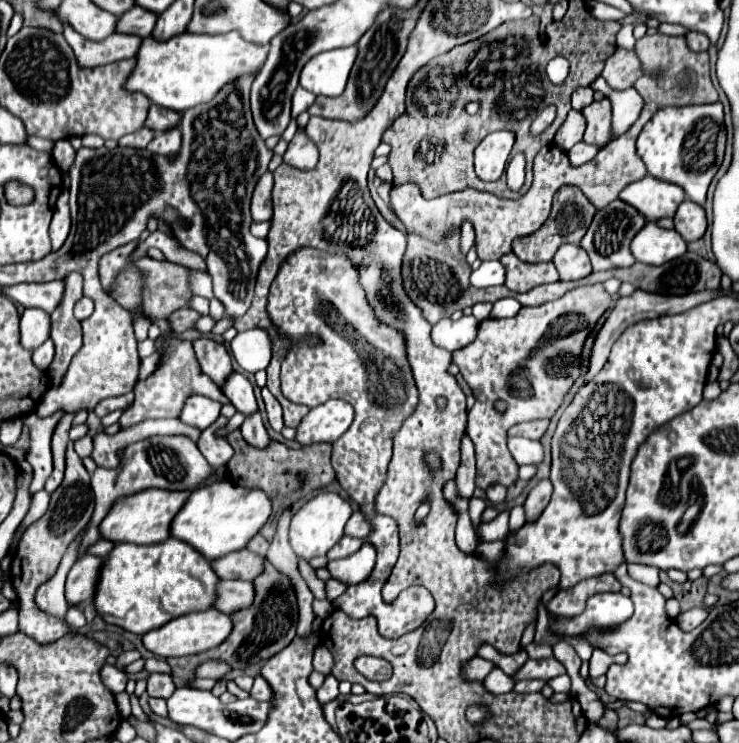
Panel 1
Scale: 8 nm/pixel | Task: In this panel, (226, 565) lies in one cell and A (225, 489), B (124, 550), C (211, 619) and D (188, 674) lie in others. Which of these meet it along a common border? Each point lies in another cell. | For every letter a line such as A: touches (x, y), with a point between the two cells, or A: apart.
A: touches (227, 554)
B: touches (214, 571)
C: apart
D: touches (261, 570)

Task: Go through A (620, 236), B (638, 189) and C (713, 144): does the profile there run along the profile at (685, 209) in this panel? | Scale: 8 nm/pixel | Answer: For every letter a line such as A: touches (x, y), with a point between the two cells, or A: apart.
A: apart
B: touches (678, 207)
C: touches (694, 202)

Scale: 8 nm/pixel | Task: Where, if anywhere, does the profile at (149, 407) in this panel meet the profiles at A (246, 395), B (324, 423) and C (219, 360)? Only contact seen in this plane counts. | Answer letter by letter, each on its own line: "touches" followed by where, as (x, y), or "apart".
A: touches (226, 395)
B: apart
C: touches (202, 369)

